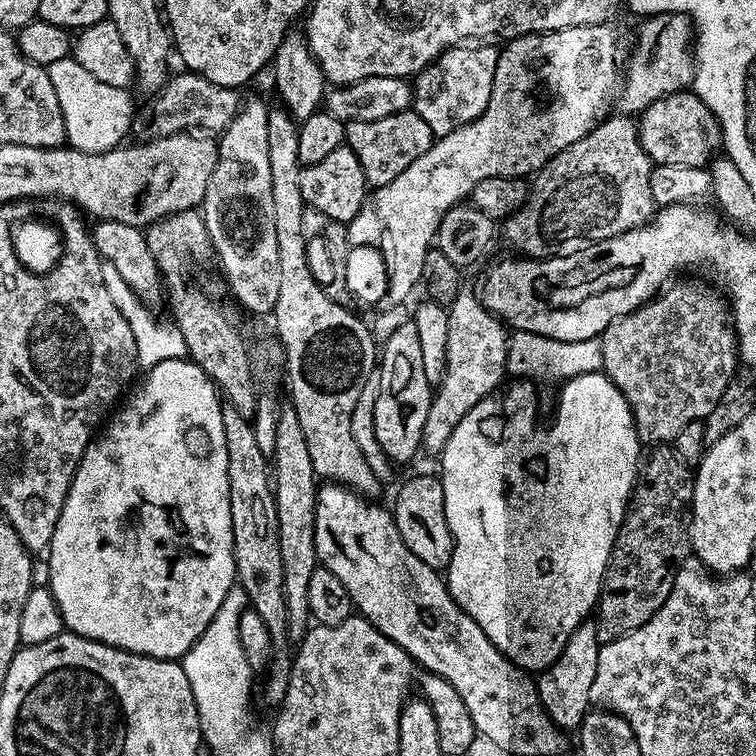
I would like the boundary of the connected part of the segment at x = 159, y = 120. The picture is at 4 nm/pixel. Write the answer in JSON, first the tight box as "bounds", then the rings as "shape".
{"bounds":[152,70,242,137],"shape":[[[187,70],[181,71],[181,76],[173,75],[168,83],[155,93],[152,104],[152,128],[157,137],[173,136],[175,132],[195,133],[199,130],[204,134],[219,134],[230,126],[230,122],[235,118],[242,107],[241,93],[234,88],[218,86],[206,78],[196,75],[195,72]]]}

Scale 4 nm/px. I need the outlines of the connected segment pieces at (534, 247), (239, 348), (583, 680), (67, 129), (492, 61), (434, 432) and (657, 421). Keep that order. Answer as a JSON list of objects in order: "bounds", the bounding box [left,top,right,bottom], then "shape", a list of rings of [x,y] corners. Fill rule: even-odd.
[{"bounds":[502,115,654,258],"shape":[[[609,115],[535,173],[524,204],[503,221],[502,236],[504,232],[505,242],[516,251],[513,253],[524,258],[540,258],[545,254],[579,252],[600,240],[641,228],[654,215],[650,190],[652,168],[653,162],[640,141],[637,121],[631,115]]]},{"bounds":[144,211,256,421],"shape":[[[199,211],[175,212],[172,216],[163,216],[161,220],[147,225],[144,238],[149,244],[150,253],[157,262],[166,304],[172,307],[176,315],[174,324],[182,332],[186,342],[187,355],[193,364],[197,364],[206,373],[209,380],[221,382],[228,380],[227,399],[242,418],[251,421],[256,413],[256,380],[252,377],[253,357],[248,357],[248,348],[240,337],[240,332],[228,321],[220,304],[212,300],[208,292],[203,292],[192,279],[196,276],[196,267],[203,260],[212,260],[212,239],[206,230],[206,222]]]},{"bounds":[535,623,600,730],"shape":[[[595,623],[580,624],[578,630],[574,630],[574,634],[570,634],[570,642],[566,642],[562,654],[558,654],[555,662],[539,673],[535,692],[540,696],[544,713],[561,730],[579,729],[584,722],[585,714],[590,710],[592,704],[590,686],[594,686],[594,674],[598,674],[600,646],[596,637]]]},{"bounds":[47,58,132,152],"shape":[[[75,58],[59,60],[47,65],[50,82],[54,82],[54,94],[58,94],[58,106],[62,108],[64,119],[64,135],[67,143],[83,152],[109,152],[125,143],[124,135],[132,128],[132,100],[128,88],[106,86],[106,82],[98,82],[90,70],[85,70]]]},{"bounds":[412,42,500,138],"shape":[[[488,42],[475,46],[447,48],[432,64],[417,72],[412,84],[414,110],[439,138],[474,122],[486,110],[494,87],[494,70],[498,66],[500,48]]]},{"bounds":[420,290,509,458],"shape":[[[461,290],[447,309],[446,366],[439,384],[435,385],[430,414],[426,414],[426,426],[422,426],[420,439],[423,451],[428,451],[432,458],[439,457],[446,442],[450,442],[454,426],[458,426],[482,398],[491,396],[500,387],[508,366],[509,329],[484,307],[475,291]]]},{"bounds":[598,278,738,446],"shape":[[[680,278],[675,282],[669,283],[655,298],[641,304],[639,308],[635,308],[630,314],[619,316],[619,318],[615,320],[605,332],[601,332],[598,337],[600,345],[602,346],[602,362],[604,363],[602,371],[604,375],[612,379],[614,386],[618,386],[618,390],[622,390],[622,394],[626,398],[626,402],[632,411],[632,417],[636,423],[636,432],[640,436],[641,441],[648,446],[654,444],[672,444],[678,438],[678,433],[683,430],[689,422],[694,422],[695,420],[704,421],[710,414],[710,410],[714,410],[714,406],[718,406],[718,398],[722,398],[722,390],[726,390],[726,386],[737,375],[738,345],[729,301],[725,299],[719,291],[716,293],[710,285],[703,284],[700,280],[684,279],[688,278]]]}]

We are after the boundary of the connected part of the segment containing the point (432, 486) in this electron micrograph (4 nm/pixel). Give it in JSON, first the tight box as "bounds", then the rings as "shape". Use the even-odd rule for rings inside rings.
{"bounds":[394,475,452,569],"shape":[[[439,475],[410,477],[396,492],[394,515],[398,534],[402,534],[402,542],[410,546],[410,554],[422,558],[426,566],[447,569],[452,561],[452,531],[446,522],[446,498]]]}

